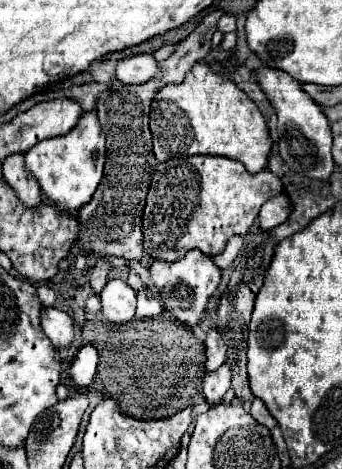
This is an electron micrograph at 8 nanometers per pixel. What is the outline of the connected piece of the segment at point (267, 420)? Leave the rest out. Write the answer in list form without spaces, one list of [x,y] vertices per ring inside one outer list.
[[[258,398],[252,402],[250,414],[252,414],[252,418],[254,418],[256,422],[260,422],[262,426],[266,426],[268,430],[272,430],[272,428],[276,426],[276,420],[270,416],[270,412],[268,412],[268,410],[266,410],[266,406],[264,406],[264,402],[262,402],[262,400],[258,400]]]

